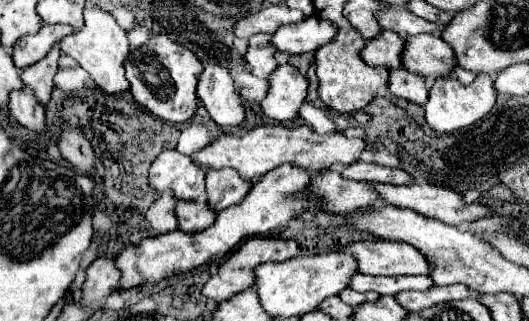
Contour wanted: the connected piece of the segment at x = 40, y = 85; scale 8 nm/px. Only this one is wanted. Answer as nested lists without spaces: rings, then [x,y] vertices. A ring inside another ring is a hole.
[[[53,48],[53,52],[49,52],[49,56],[45,56],[45,60],[39,60],[37,64],[25,68],[21,72],[21,80],[33,90],[35,98],[39,100],[39,104],[47,106],[51,100],[51,92],[55,88],[53,76],[57,74],[57,60],[59,60],[59,48]]]

